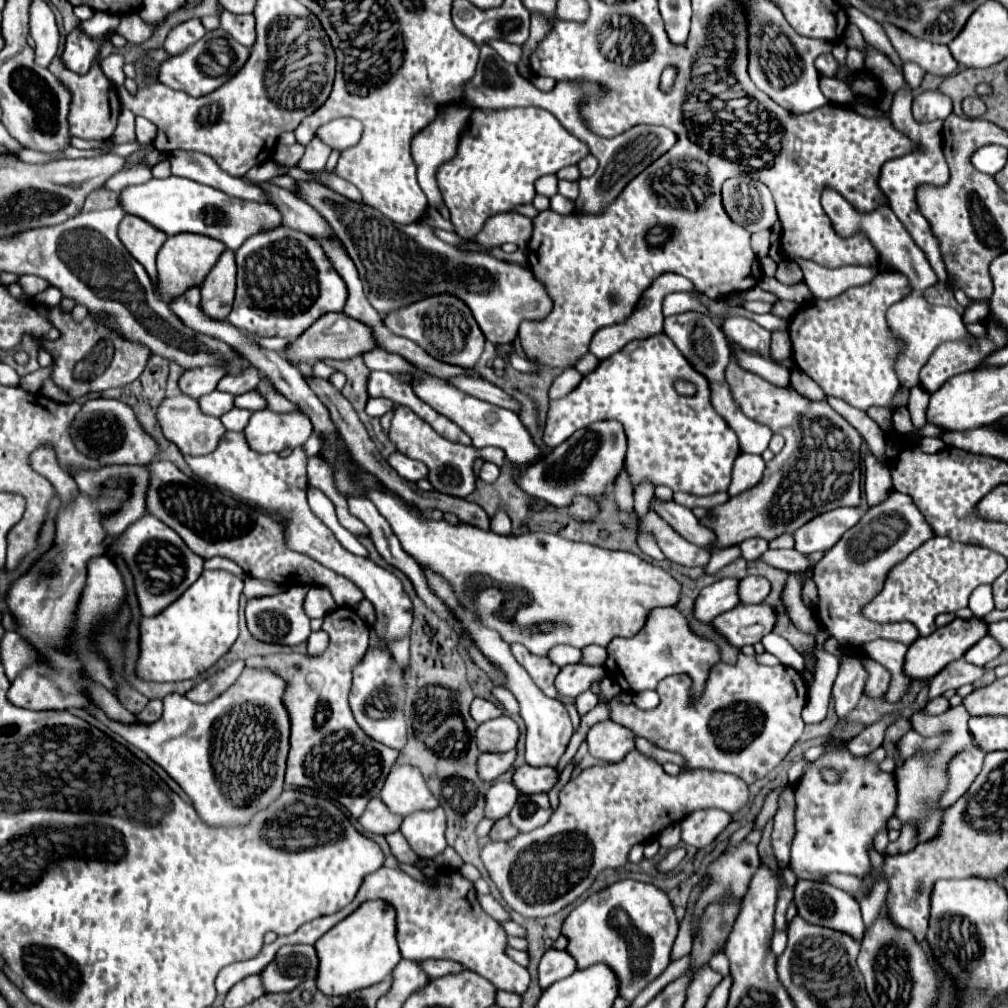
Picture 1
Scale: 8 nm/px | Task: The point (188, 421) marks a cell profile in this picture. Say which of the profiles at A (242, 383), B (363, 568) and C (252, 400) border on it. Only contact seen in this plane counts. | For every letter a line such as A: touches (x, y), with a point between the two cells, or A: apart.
A: apart
B: touches (207, 453)
C: apart

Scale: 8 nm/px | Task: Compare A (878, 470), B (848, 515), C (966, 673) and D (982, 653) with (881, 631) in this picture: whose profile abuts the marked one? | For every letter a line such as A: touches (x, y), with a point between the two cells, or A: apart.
A: touches (883, 500)
B: touches (844, 533)
C: apart
D: apart

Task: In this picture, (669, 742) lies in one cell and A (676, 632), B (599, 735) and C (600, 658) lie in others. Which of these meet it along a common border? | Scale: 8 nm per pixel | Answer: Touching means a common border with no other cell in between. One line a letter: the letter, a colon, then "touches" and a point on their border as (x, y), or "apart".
A: touches (673, 674)
B: touches (623, 725)
C: apart

